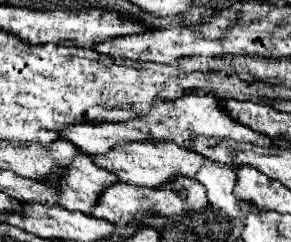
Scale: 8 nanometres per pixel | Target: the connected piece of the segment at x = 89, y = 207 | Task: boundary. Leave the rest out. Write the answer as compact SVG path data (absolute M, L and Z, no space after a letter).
M76 157L74 165L66 169L62 185L58 185L58 191L62 193L60 205L70 211L92 213L98 205L100 195L116 181L120 181L116 173L94 165L88 157Z

